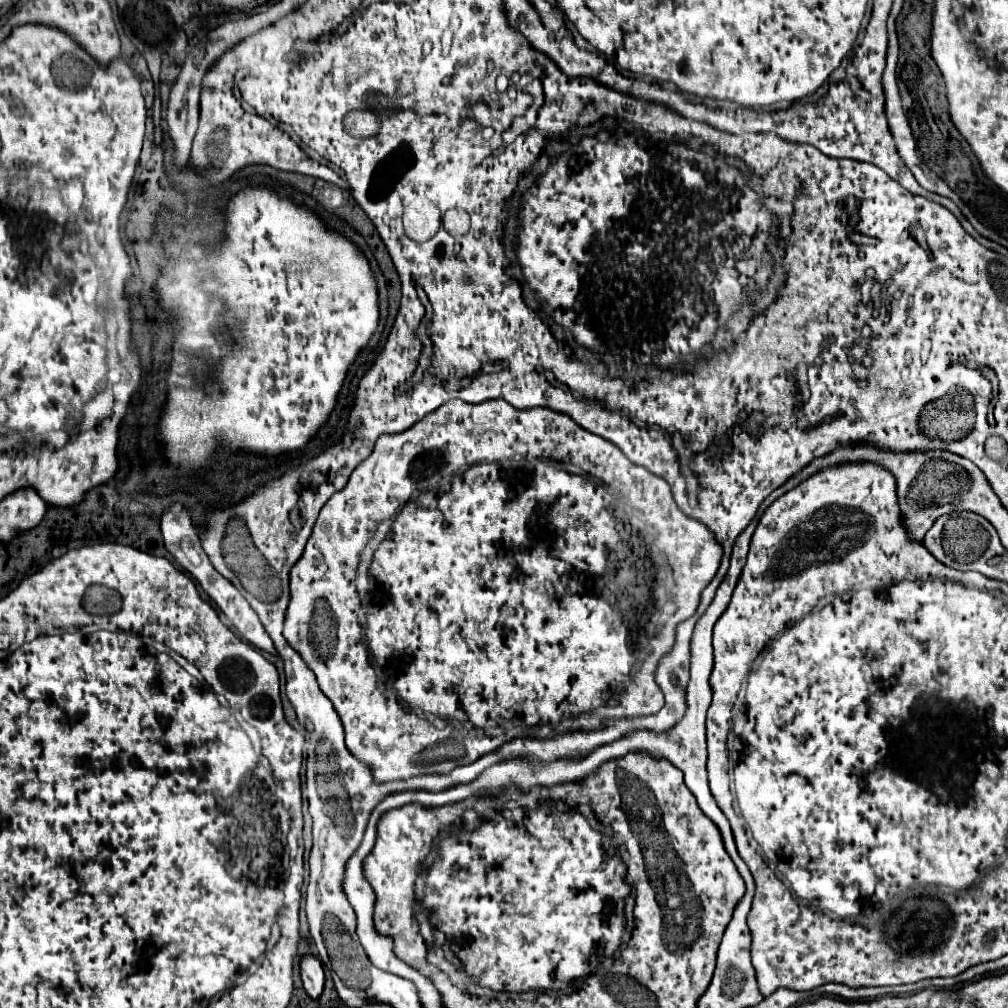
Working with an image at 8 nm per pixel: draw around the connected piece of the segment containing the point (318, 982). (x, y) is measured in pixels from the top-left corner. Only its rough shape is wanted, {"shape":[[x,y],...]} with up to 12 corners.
{"shape":[[315,955],[299,959],[305,991],[317,999],[325,975]]}

